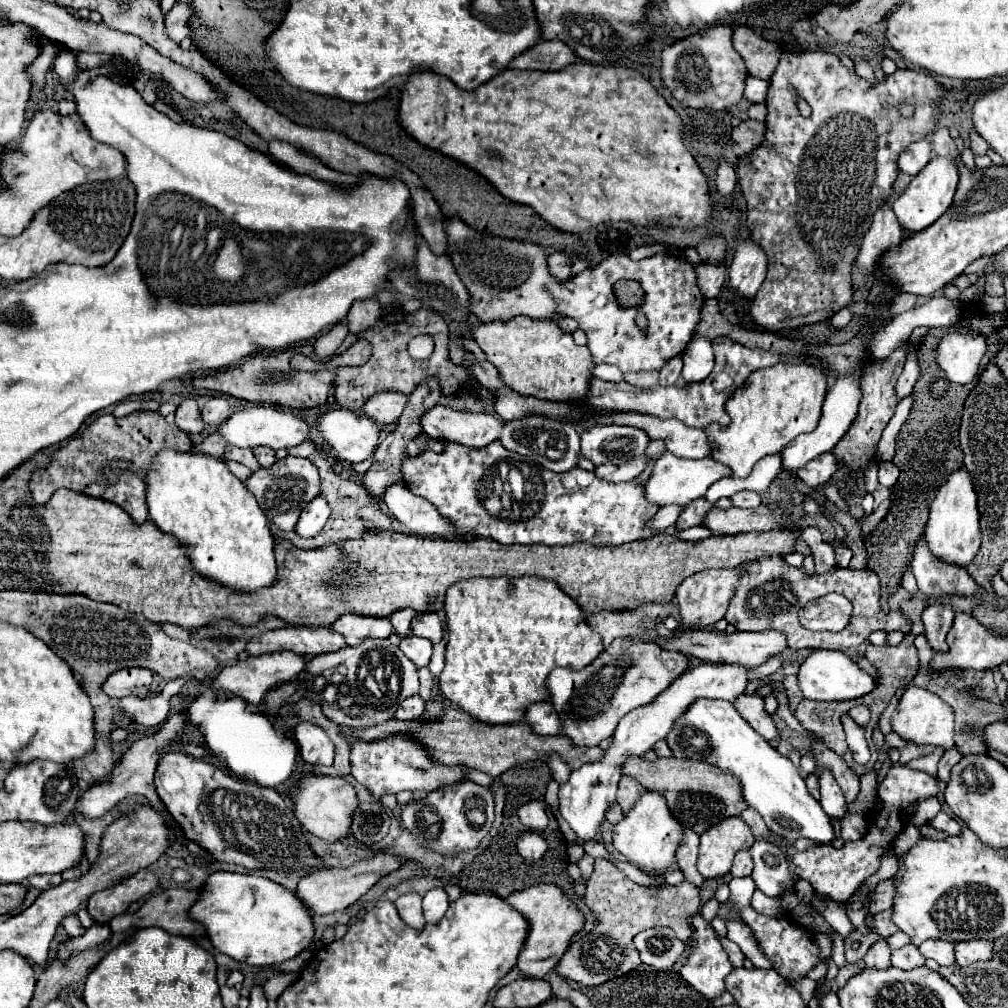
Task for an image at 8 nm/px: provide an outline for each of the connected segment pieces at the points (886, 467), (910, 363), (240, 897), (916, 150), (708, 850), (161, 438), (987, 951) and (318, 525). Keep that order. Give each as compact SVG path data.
M877 462L879 468L879 484L891 488L899 478L899 468L893 462Z
M911 354L905 362L905 368L903 368L901 376L897 378L897 384L895 384L897 402L901 402L903 398L907 398L911 394L917 378L919 378L919 362L917 362L917 354Z
M215 872L201 890L199 902L189 916L205 924L213 946L237 962L269 968L295 958L303 950L313 950L313 914L295 892L261 876Z
M917 140L913 144L909 144L901 154L899 154L899 160L897 160L897 166L901 172L907 172L911 176L919 174L919 170L931 160L931 140Z
M725 818L701 834L697 868L703 878L725 876L731 870L733 858L739 850L749 850L755 842L751 828L743 818Z
M131 412L125 418L103 414L87 424L75 438L53 452L47 468L39 468L31 474L29 490L37 504L49 502L55 490L67 488L93 498L109 500L121 506L137 524L147 520L145 504L145 470L153 456L161 448L173 448L179 452L191 450L191 438L175 424L167 424L159 412Z
M973 938L969 942L955 942L955 960L959 966L967 966L977 960L989 960L991 958L991 942L983 938Z
M317 496L313 498L313 502L309 502L305 512L301 512L295 532L301 534L303 538L313 538L325 526L329 516L331 516L331 506L325 502L323 496Z

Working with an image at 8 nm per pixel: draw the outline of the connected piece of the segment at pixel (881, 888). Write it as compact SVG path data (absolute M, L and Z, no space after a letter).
M893 880L879 882L877 888L875 888L875 892L873 892L871 904L869 904L869 916L875 916L881 910L889 910L891 908L891 902L893 902L893 896L895 896Z

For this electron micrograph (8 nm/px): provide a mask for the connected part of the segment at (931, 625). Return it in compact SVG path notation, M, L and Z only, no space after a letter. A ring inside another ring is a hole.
M931 604L923 612L923 624L925 624L925 636L933 652L945 652L949 650L945 642L945 632L949 632L953 624L953 608L949 604Z

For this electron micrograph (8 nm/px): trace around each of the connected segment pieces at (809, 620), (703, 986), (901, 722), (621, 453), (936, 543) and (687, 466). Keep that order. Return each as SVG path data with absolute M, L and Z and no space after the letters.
M827 594L801 608L799 622L807 630L839 632L847 626L851 602L841 594Z
M701 916L691 918L693 938L687 964L681 968L681 976L705 998L713 1000L725 992L725 976L733 970L727 952L723 950L715 930Z
M909 686L905 694L899 700L897 710L893 712L891 718L891 728L897 732L905 742L909 744L933 744L933 746L943 746L953 748L955 746L955 730L953 730L953 710L949 704L945 704L939 696L931 694L929 690Z
M591 426L581 432L581 454L593 464L629 462L643 454L649 444L645 430L633 426Z
M965 468L953 470L945 482L939 486L935 500L931 502L929 520L925 526L925 540L929 550L945 562L953 562L959 566L969 566L969 562L977 556L981 546L981 528L979 528L979 510L977 510L977 494L973 490L973 482Z
M665 452L657 460L655 470L653 470L651 478L645 484L645 496L651 502L657 502L659 506L665 506L665 504L689 504L689 502L701 498L713 482L717 482L721 478L727 478L727 476L731 476L727 466L717 462L711 456L701 458L701 460L685 460L685 458L673 458L673 454Z

